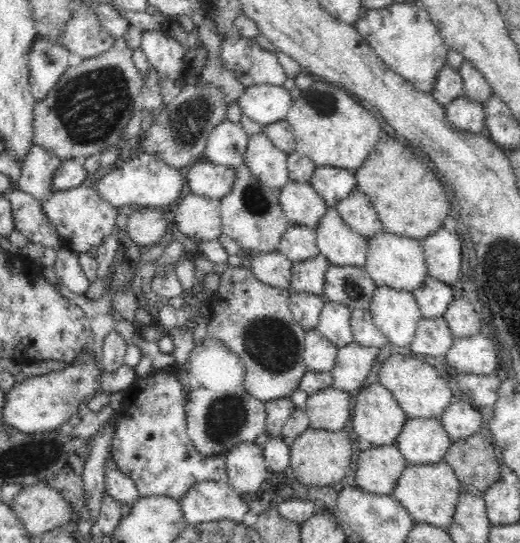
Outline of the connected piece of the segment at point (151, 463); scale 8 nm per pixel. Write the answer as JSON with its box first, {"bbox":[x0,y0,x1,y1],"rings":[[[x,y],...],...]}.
{"bbox":[111,364,228,500],"rings":[[[175,364],[161,370],[152,368],[145,377],[137,377],[122,394],[122,407],[116,419],[111,455],[120,471],[136,484],[140,496],[166,496],[180,500],[196,482],[228,483],[224,456],[203,456],[188,435],[185,410],[188,397],[184,393],[183,383],[175,372]]]}

